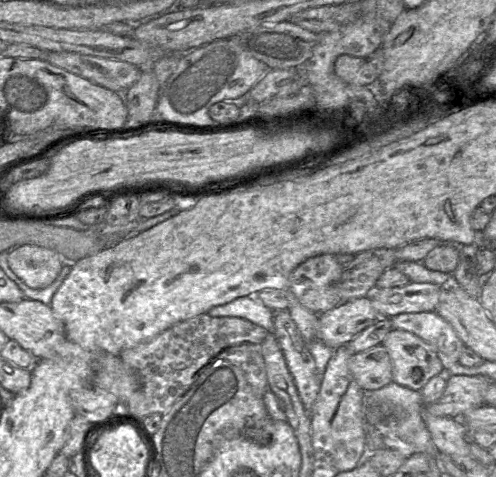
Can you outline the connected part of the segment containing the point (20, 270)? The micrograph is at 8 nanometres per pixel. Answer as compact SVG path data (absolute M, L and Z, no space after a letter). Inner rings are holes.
M23 244L7 257L15 275L32 289L49 286L59 275L63 259L56 251L34 244Z

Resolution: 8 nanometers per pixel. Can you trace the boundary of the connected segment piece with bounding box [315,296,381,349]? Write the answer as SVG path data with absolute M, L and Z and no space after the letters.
M369 296L352 299L318 315L315 340L333 349L346 346L379 318Z

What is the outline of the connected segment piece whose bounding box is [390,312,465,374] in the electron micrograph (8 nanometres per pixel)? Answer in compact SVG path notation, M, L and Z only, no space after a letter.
M436 312L404 313L390 320L393 329L411 332L428 343L437 353L444 374L459 362L465 345L452 326Z

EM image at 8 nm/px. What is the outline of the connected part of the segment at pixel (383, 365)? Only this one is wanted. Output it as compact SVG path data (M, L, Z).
M383 345L352 354L348 361L351 379L364 391L380 389L392 379L392 363Z

